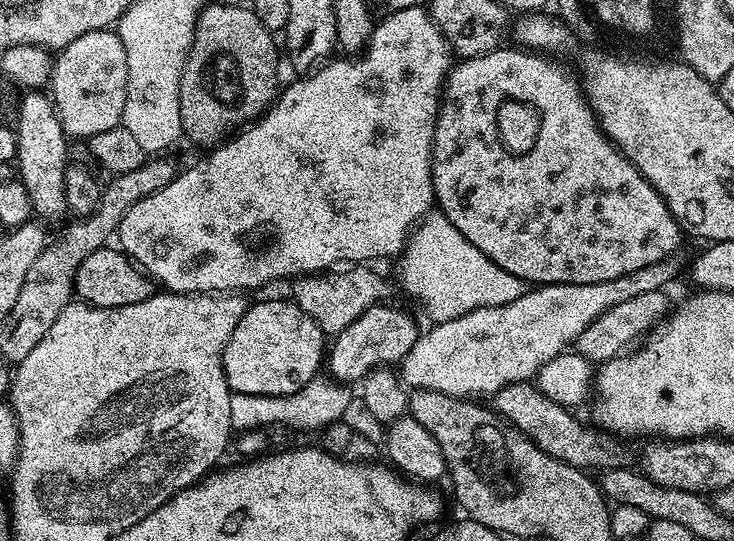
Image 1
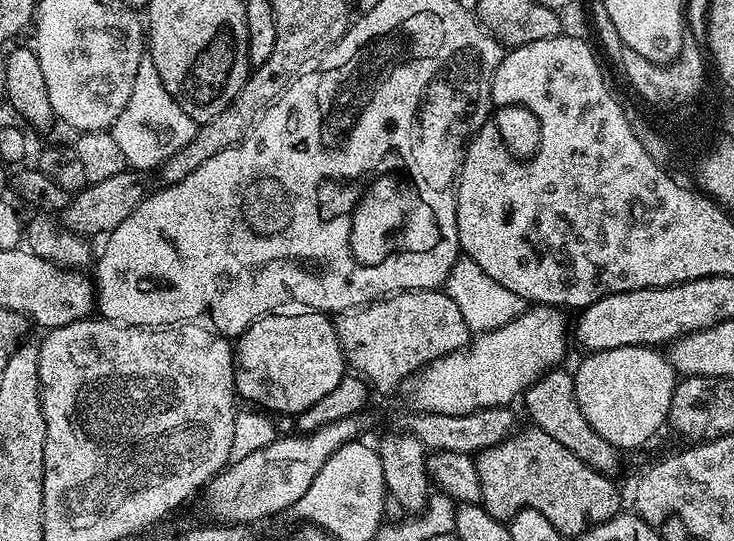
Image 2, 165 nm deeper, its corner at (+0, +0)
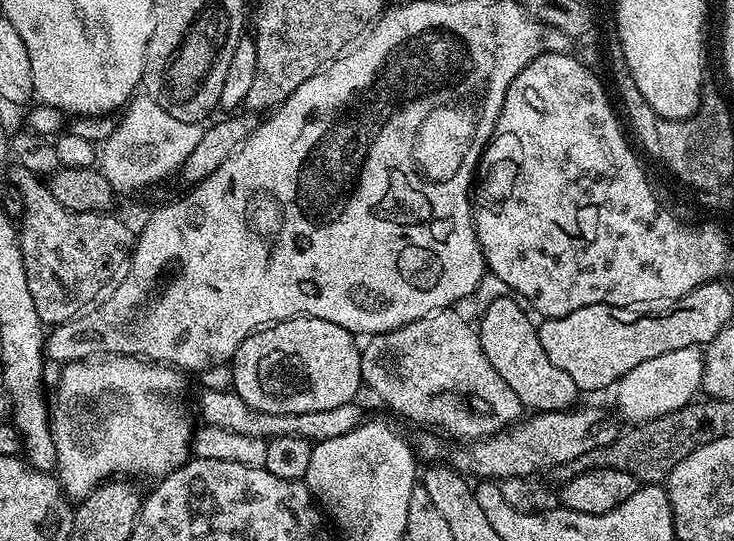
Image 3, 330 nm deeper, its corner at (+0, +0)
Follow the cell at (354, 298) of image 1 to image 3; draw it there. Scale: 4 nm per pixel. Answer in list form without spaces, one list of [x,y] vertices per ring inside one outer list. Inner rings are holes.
[[[456,310],[431,312],[398,330],[367,337],[360,349],[360,361],[362,384],[367,391],[369,388],[386,407],[393,408],[398,415],[425,424],[428,427],[425,429],[439,430],[445,437],[453,436],[456,442],[471,442],[494,436],[512,427],[526,412],[518,394],[514,394],[514,390],[502,382],[498,370],[494,370],[486,354],[482,354],[479,331],[473,325],[471,328]]]

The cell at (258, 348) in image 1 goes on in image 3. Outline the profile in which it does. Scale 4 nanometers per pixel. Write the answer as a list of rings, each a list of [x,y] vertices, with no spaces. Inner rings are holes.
[[[296,316],[293,320],[277,320],[253,332],[238,346],[230,361],[231,387],[251,408],[270,414],[306,414],[310,410],[334,410],[334,406],[353,403],[362,392],[361,345],[356,340],[353,333],[322,318]]]

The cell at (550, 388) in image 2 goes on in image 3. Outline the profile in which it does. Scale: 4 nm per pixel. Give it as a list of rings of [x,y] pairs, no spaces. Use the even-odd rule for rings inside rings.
[[[511,295],[499,296],[494,302],[483,305],[478,331],[482,342],[482,354],[486,354],[490,366],[514,394],[518,394],[525,409],[536,412],[563,412],[577,403],[578,389],[574,378],[566,370],[558,370],[546,350],[542,350],[540,333],[533,317],[523,312],[521,301]],[[532,320],[533,324],[532,324]],[[573,403],[573,404],[572,404]]]

